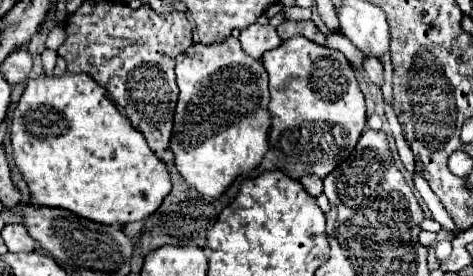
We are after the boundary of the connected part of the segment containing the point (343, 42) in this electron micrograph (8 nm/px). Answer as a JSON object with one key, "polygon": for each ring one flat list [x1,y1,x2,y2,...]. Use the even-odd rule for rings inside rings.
{"polygon":[[326,34,326,46,340,50,354,68,362,68,362,52,342,34]]}

